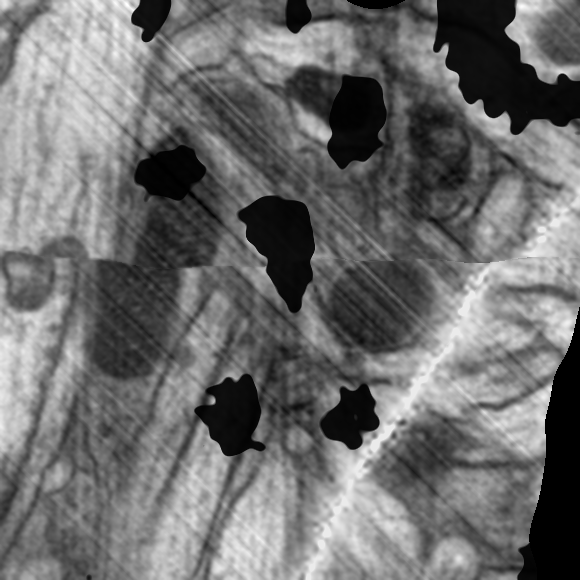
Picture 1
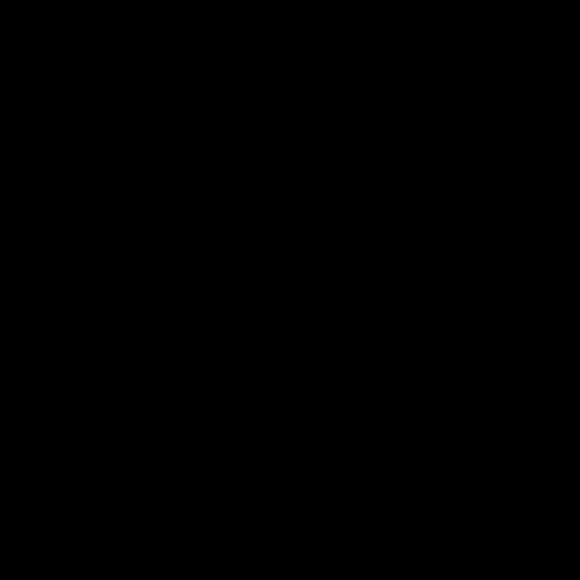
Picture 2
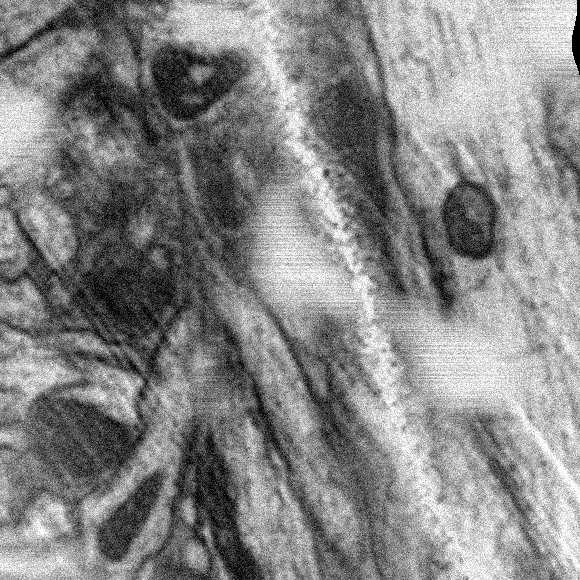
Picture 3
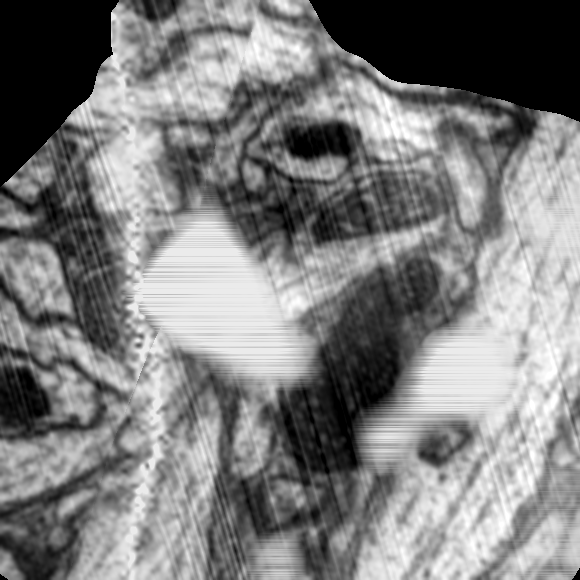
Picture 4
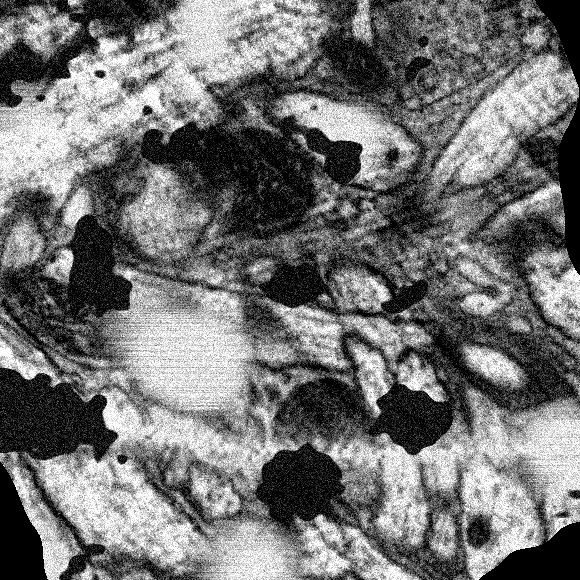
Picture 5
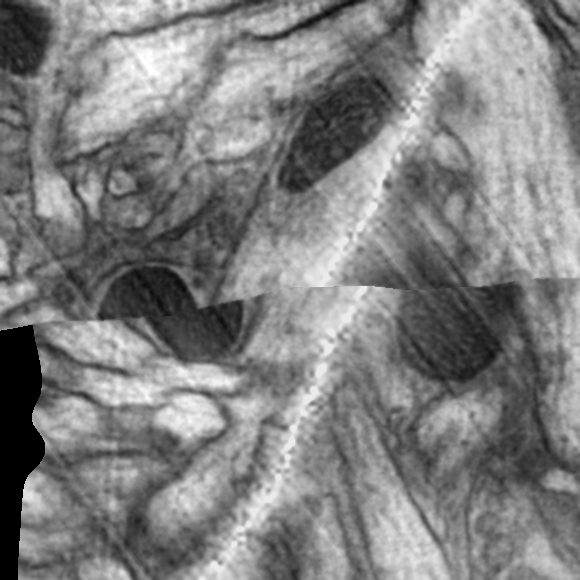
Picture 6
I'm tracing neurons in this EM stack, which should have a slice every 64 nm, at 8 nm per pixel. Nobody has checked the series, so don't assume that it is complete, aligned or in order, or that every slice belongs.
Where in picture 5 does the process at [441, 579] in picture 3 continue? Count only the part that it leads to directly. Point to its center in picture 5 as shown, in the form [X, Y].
[537, 38]

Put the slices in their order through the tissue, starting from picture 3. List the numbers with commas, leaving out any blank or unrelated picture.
3, 1, 4, 6, 5

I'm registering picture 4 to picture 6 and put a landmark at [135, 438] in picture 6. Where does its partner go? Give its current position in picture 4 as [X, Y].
[12, 386]

